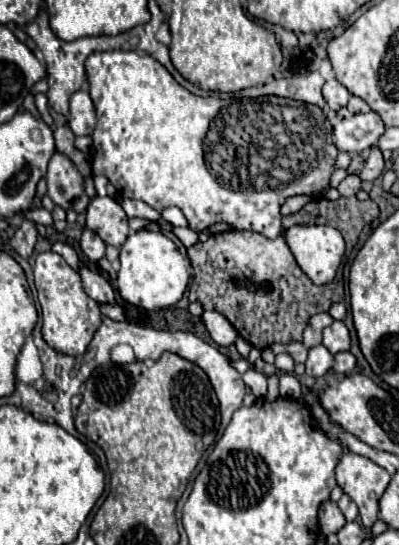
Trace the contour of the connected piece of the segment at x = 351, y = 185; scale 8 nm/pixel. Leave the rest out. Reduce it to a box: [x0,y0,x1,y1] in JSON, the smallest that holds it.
[337,175,361,197]

